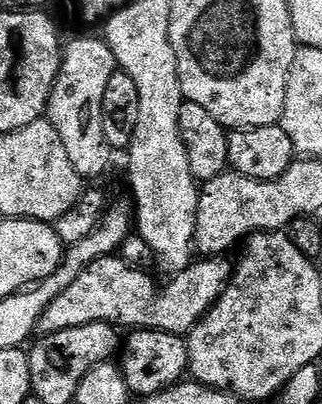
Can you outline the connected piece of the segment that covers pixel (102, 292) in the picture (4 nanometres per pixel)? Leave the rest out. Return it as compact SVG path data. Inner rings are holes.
M212 255L207 259L193 260L182 273L175 274L172 286L165 293L156 293L156 285L147 277L143 268L135 268L123 256L103 257L78 275L50 305L40 320L40 329L57 333L70 327L82 327L90 323L107 321L113 327L132 325L133 330L162 329L183 334L191 330L195 322L203 320L212 306L224 294L232 279L233 262L224 255ZM204 260L204 261L200 261Z

